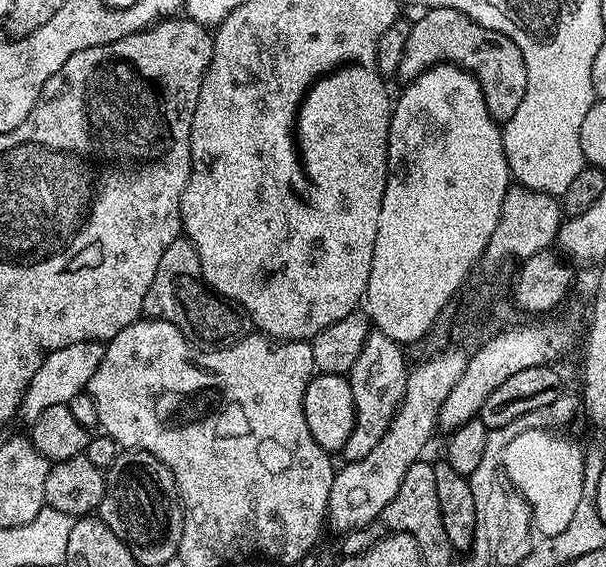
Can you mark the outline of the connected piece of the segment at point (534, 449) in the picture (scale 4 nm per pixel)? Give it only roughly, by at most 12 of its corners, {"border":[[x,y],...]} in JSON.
{"border":[[543,429],[502,463],[550,541],[582,505],[587,461]]}

